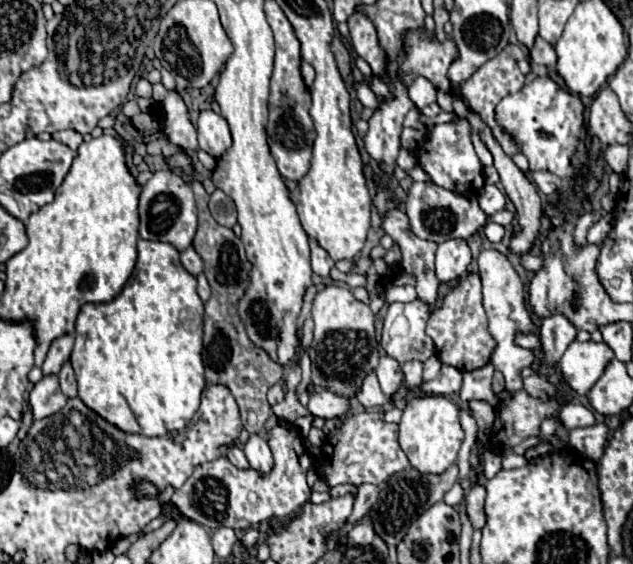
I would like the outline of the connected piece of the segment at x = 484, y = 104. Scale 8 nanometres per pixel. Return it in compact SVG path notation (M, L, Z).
M508 44L496 58L488 60L482 68L478 68L476 74L462 86L462 96L464 96L464 100L468 100L468 106L470 106L474 112L478 112L478 114L482 116L482 120L492 128L496 140L500 142L500 146L504 148L504 152L506 152L508 156L518 154L520 148L518 148L518 142L516 142L512 136L506 136L506 132L502 132L502 128L498 128L498 122L496 122L496 116L494 116L494 108L496 108L496 104L498 104L504 96L514 94L514 92L518 92L518 90L524 86L524 74L518 70L518 64L516 64L516 60L520 60L520 58L524 58L524 50L522 50L520 46Z

